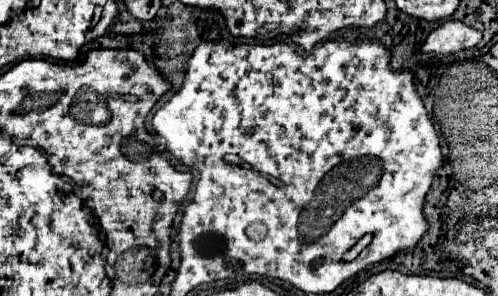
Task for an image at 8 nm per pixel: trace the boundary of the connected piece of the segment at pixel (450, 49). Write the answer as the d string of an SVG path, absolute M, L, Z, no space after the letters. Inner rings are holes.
M446 21L428 35L420 51L448 55L462 49L474 48L481 39L481 32L465 25L462 21Z

